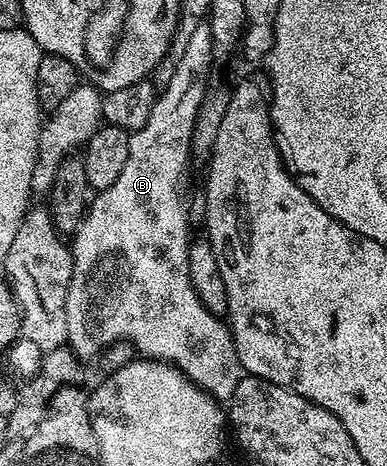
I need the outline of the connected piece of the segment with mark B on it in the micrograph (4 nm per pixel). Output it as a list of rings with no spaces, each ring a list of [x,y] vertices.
[[[203,21],[192,29],[192,37],[188,37],[188,45],[184,45],[184,53],[180,56],[180,62],[174,67],[172,81],[168,81],[168,85],[163,91],[157,92],[157,99],[152,105],[148,121],[145,122],[142,129],[131,134],[130,144],[128,145],[128,162],[124,165],[120,177],[116,177],[116,181],[112,181],[112,185],[108,185],[108,189],[97,192],[91,198],[86,214],[82,216],[82,224],[78,226],[77,231],[72,236],[74,264],[72,265],[72,277],[70,278],[68,297],[66,298],[66,320],[68,321],[66,343],[70,350],[78,356],[79,360],[86,361],[86,359],[96,358],[97,355],[99,358],[112,343],[128,342],[134,346],[135,352],[139,356],[158,359],[161,363],[170,363],[177,371],[185,373],[197,387],[204,389],[212,398],[219,401],[229,401],[236,389],[238,380],[242,378],[244,372],[238,360],[236,345],[227,320],[212,314],[202,304],[200,297],[196,297],[196,289],[192,289],[192,281],[188,277],[188,253],[190,252],[192,236],[190,236],[190,223],[186,220],[186,203],[182,200],[182,178],[186,175],[186,166],[191,166],[192,163],[190,153],[192,129],[196,125],[196,113],[200,113],[200,101],[204,99],[204,93],[212,78],[210,67],[213,68],[214,66],[212,33],[210,32],[209,22]]]

